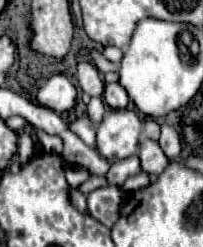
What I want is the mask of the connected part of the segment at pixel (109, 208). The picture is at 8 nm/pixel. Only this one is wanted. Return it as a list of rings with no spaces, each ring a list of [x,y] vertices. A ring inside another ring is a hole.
[[[112,185],[108,191],[94,191],[88,195],[88,213],[104,223],[108,229],[114,227],[116,219],[120,217],[122,207],[122,191]]]

